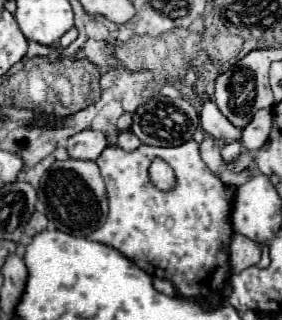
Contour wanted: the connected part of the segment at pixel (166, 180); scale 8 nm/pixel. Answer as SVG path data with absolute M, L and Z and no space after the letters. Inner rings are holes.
M153 160L151 168L149 168L149 178L151 182L161 188L161 190L169 190L175 184L175 176L173 170L163 162L163 160Z

